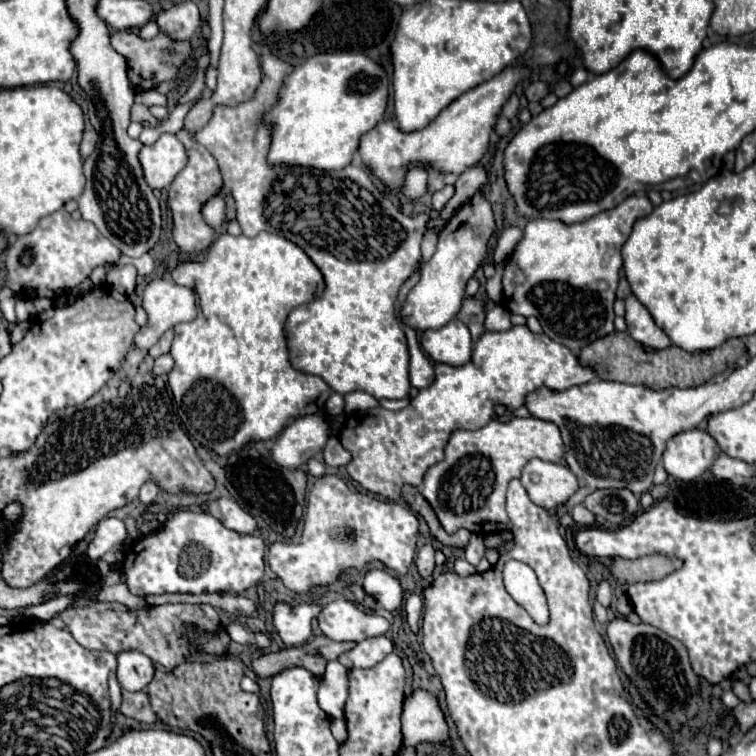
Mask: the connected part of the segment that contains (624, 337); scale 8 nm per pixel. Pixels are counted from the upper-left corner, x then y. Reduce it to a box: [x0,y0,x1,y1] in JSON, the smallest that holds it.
[580,332,742,388]

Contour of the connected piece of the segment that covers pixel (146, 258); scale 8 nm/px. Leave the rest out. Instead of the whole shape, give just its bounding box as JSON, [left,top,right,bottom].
[118,254,154,276]

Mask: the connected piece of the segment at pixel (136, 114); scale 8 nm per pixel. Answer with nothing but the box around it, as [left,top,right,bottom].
[132,104,158,126]

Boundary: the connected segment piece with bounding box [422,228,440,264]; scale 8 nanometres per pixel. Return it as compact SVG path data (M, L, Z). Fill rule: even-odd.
M432 228L432 230L424 236L424 240L422 240L422 264L428 262L428 258L430 258L430 256L434 254L434 250L436 250L438 230L440 230L440 228Z

